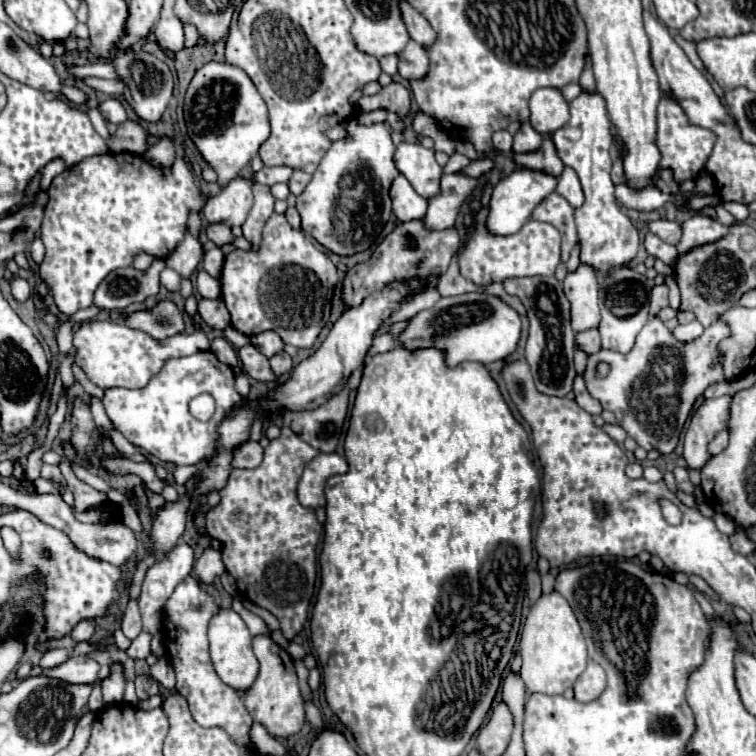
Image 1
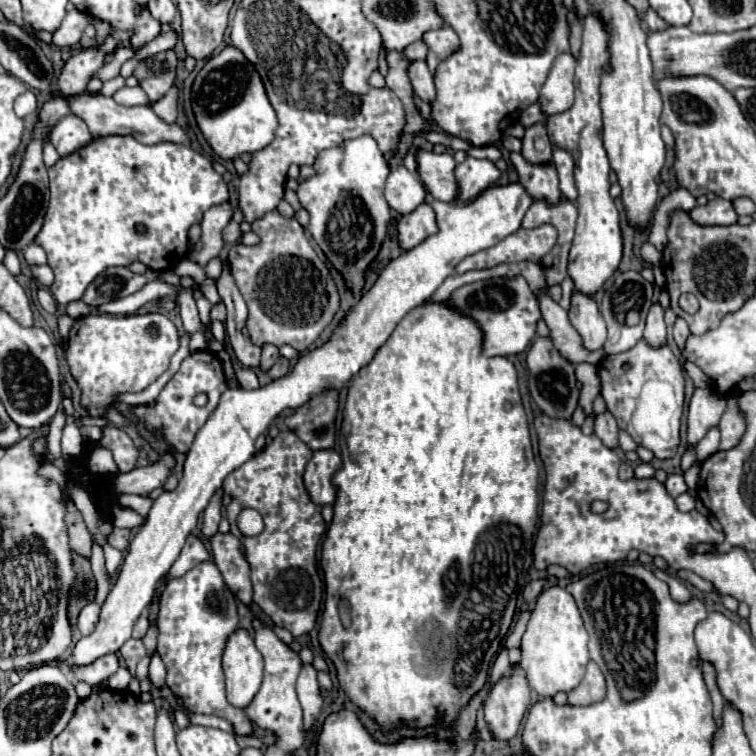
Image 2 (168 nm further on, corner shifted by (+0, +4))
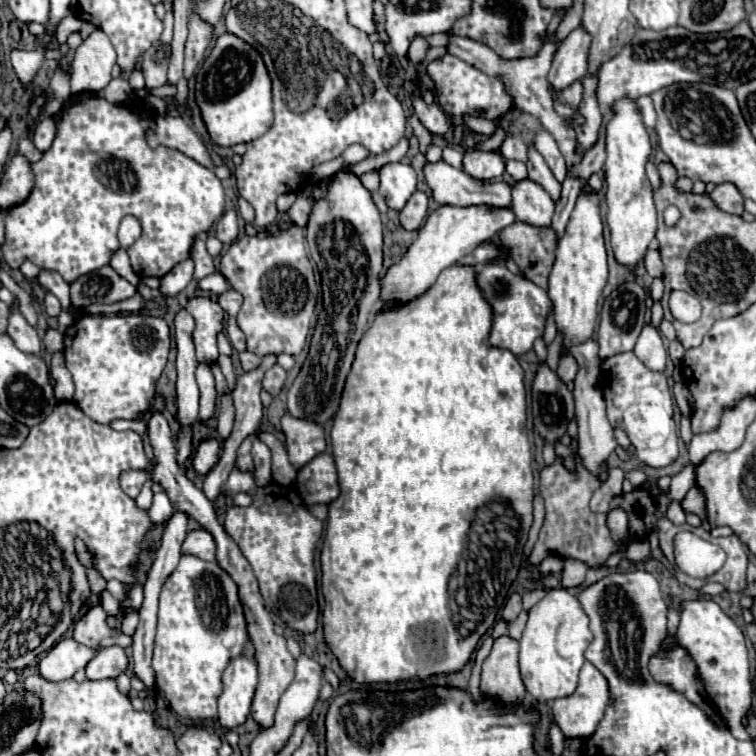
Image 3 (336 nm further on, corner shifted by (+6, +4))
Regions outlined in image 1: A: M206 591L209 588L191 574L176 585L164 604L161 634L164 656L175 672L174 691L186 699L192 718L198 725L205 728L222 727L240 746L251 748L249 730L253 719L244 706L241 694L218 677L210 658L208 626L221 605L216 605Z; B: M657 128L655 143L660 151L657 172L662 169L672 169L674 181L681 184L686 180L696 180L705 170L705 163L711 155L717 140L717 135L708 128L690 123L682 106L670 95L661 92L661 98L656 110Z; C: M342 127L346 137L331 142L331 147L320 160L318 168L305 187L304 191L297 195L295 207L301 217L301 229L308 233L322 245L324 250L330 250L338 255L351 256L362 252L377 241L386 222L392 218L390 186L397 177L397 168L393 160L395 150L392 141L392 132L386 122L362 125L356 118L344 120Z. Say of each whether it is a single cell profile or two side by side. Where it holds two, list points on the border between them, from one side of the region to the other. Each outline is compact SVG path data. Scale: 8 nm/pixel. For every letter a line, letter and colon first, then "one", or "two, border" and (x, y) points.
A: one
B: one
C: one

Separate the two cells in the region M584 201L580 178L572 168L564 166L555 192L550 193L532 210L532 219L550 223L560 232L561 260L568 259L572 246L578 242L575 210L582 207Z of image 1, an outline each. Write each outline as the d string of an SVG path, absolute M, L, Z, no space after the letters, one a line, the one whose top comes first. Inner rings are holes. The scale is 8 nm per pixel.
M564 166L563 172L559 175L559 182L555 189L555 193L562 195L574 210L582 207L582 204L585 201L580 178L570 167Z
M550 193L532 210L531 218L535 221L550 223L560 232L561 260L566 261L572 246L578 242L575 210L558 193Z

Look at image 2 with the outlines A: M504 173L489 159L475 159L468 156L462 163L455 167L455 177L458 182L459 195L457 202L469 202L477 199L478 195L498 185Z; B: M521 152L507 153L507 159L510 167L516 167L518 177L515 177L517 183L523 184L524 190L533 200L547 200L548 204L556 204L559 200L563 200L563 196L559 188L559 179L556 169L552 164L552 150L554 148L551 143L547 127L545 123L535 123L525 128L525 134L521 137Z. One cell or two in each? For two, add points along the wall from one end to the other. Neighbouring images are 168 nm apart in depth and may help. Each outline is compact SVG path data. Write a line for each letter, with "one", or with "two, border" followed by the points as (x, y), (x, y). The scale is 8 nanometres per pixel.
A: one
B: two, border (521, 152), (529, 162), (549, 162), (551, 164)

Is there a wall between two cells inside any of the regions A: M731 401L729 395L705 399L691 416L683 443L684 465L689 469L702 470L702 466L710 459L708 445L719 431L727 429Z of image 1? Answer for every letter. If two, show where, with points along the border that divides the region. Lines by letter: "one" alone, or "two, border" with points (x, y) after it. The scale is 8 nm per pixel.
A: one

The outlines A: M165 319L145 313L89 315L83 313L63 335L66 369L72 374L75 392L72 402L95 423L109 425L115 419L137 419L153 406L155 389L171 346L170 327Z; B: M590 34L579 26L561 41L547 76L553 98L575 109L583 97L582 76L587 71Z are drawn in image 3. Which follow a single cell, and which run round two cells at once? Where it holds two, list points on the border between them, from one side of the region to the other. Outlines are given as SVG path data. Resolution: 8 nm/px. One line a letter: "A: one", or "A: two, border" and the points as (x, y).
A: one
B: two, border (580, 80), (567, 87), (554, 93)

